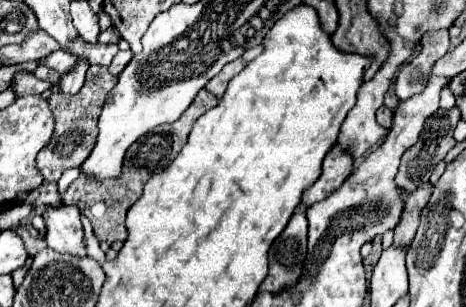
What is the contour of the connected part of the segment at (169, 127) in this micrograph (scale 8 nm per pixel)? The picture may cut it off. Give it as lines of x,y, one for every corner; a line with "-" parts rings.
200,89
196,99
192,101
192,105
182,113
182,117
174,123
166,123
160,125
156,129
152,129
150,133
146,133
144,137
140,137
126,153
124,159
124,169
122,175
112,179
112,181
84,181
84,177
78,177
66,191
66,197
62,201
76,201
74,205
78,205
78,209
82,209
82,213
92,221
92,227
96,231
98,241
104,241
108,245
112,245
114,241
126,241
128,233
124,227
124,219
126,213
130,209
130,205
142,195
142,187
144,183
154,175
164,171
180,153
180,149
186,145
188,133
192,129
192,125
196,123
196,119
200,115
204,115
208,109
216,107
218,97
214,97
212,93
208,93
206,89

